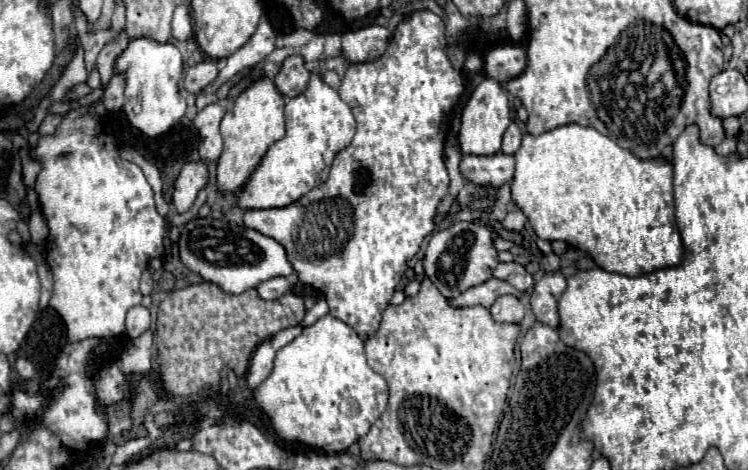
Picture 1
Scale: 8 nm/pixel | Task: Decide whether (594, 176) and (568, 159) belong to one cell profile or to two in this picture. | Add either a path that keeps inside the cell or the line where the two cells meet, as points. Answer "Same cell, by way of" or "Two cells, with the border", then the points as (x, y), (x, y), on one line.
Same cell, by way of (575, 166)

